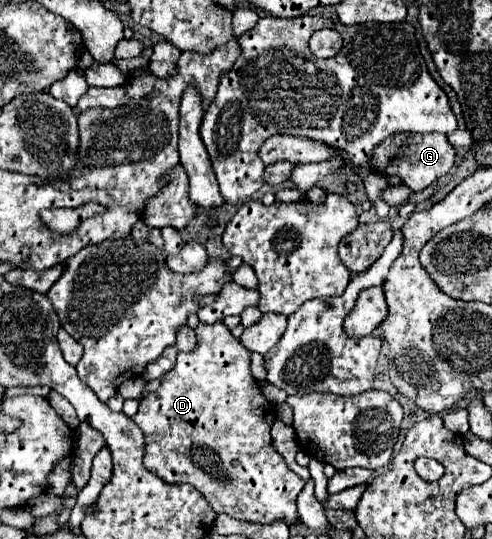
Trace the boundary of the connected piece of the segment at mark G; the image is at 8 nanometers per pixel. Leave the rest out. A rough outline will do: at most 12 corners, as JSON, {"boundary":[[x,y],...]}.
{"boundary":[[396,133],[374,153],[380,175],[422,191],[446,175],[454,147],[440,133]]}

